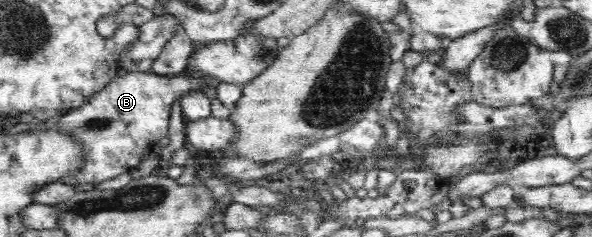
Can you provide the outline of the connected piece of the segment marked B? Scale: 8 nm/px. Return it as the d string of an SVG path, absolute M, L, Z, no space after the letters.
M151 71L114 76L102 90L94 92L86 104L64 111L56 121L58 133L82 145L80 166L70 175L79 183L95 187L124 172L133 172L147 148L167 136L172 102L190 90L198 91L202 84L204 78L201 77L162 76Z

